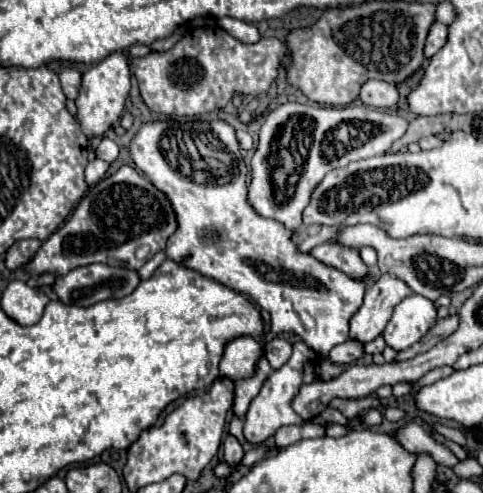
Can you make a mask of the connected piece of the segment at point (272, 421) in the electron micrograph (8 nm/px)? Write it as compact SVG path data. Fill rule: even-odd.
M297 341L293 345L293 355L289 357L289 361L267 377L259 395L251 401L251 405L245 413L243 435L251 445L261 445L265 439L275 435L275 431L283 425L301 425L303 423L303 419L289 407L289 403L291 403L293 395L297 395L297 391L303 383L315 381L315 359L317 359L317 353L313 349L309 349L303 341Z

